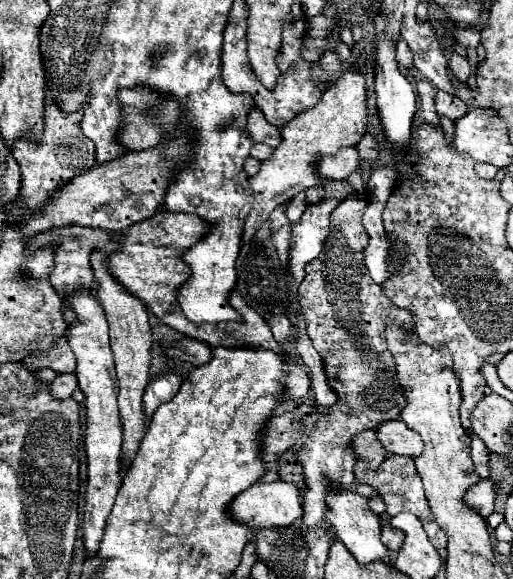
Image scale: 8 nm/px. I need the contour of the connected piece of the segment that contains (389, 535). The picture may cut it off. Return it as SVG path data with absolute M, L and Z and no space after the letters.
M383 525L383 529L381 529L381 543L383 543L387 549L399 551L401 545L403 545L403 541L405 541L403 531L393 529L393 527L389 527L389 525Z

